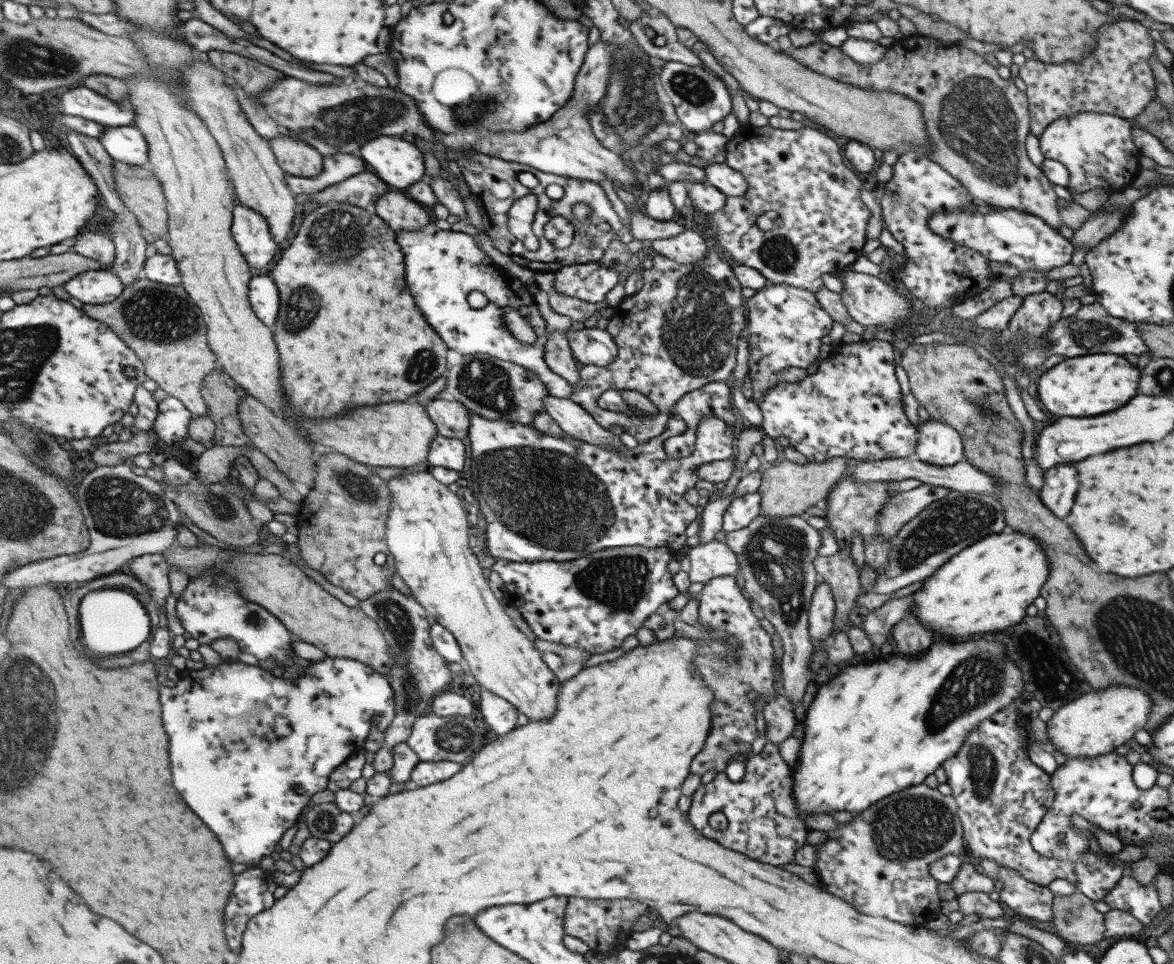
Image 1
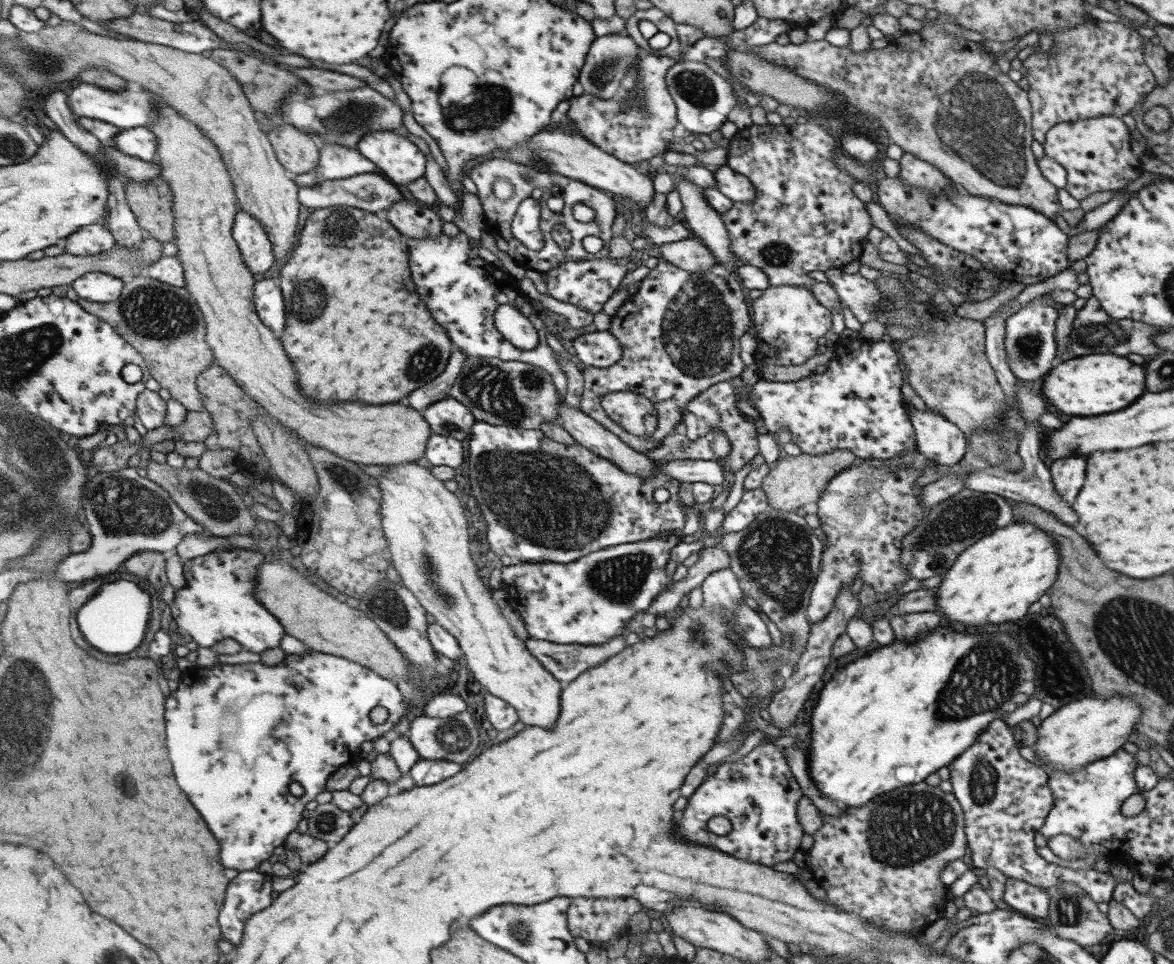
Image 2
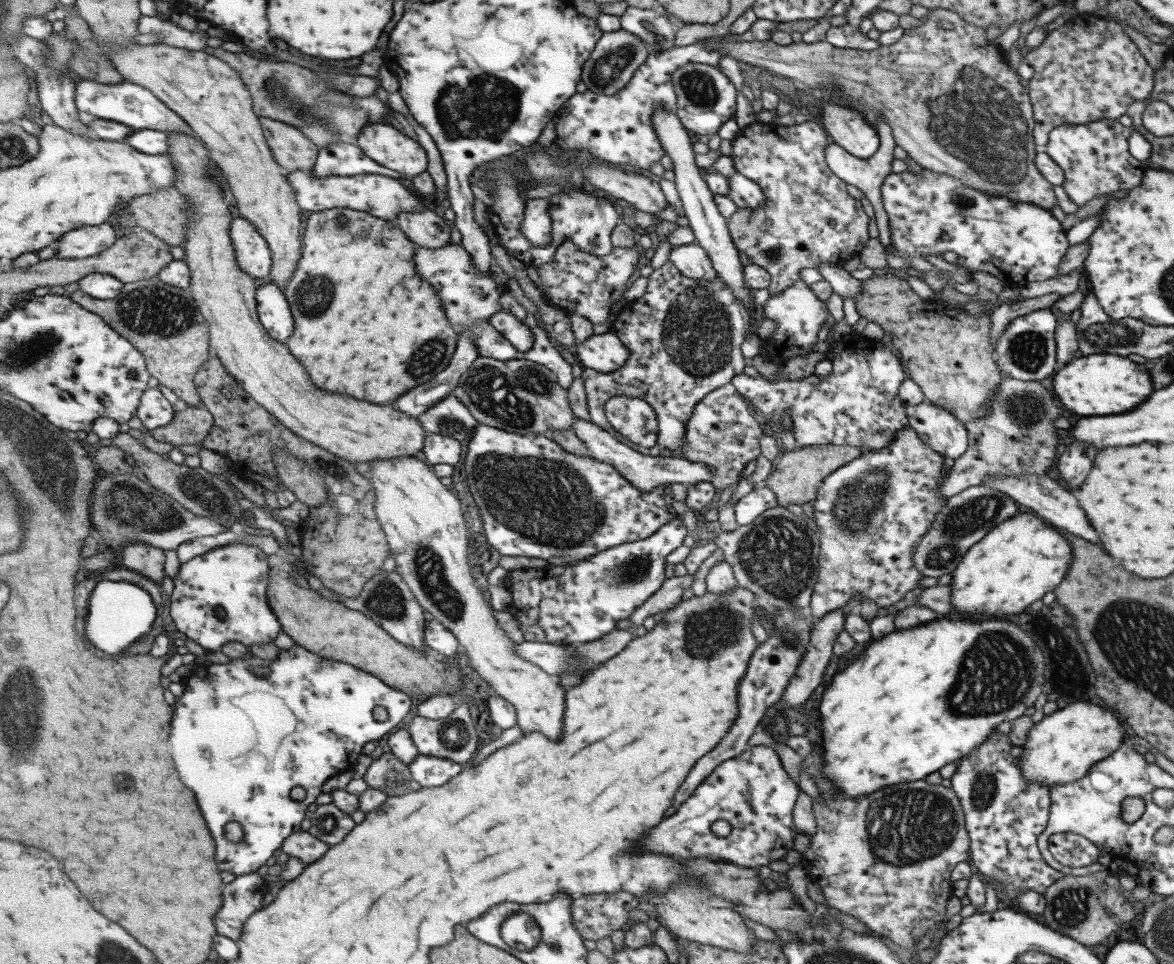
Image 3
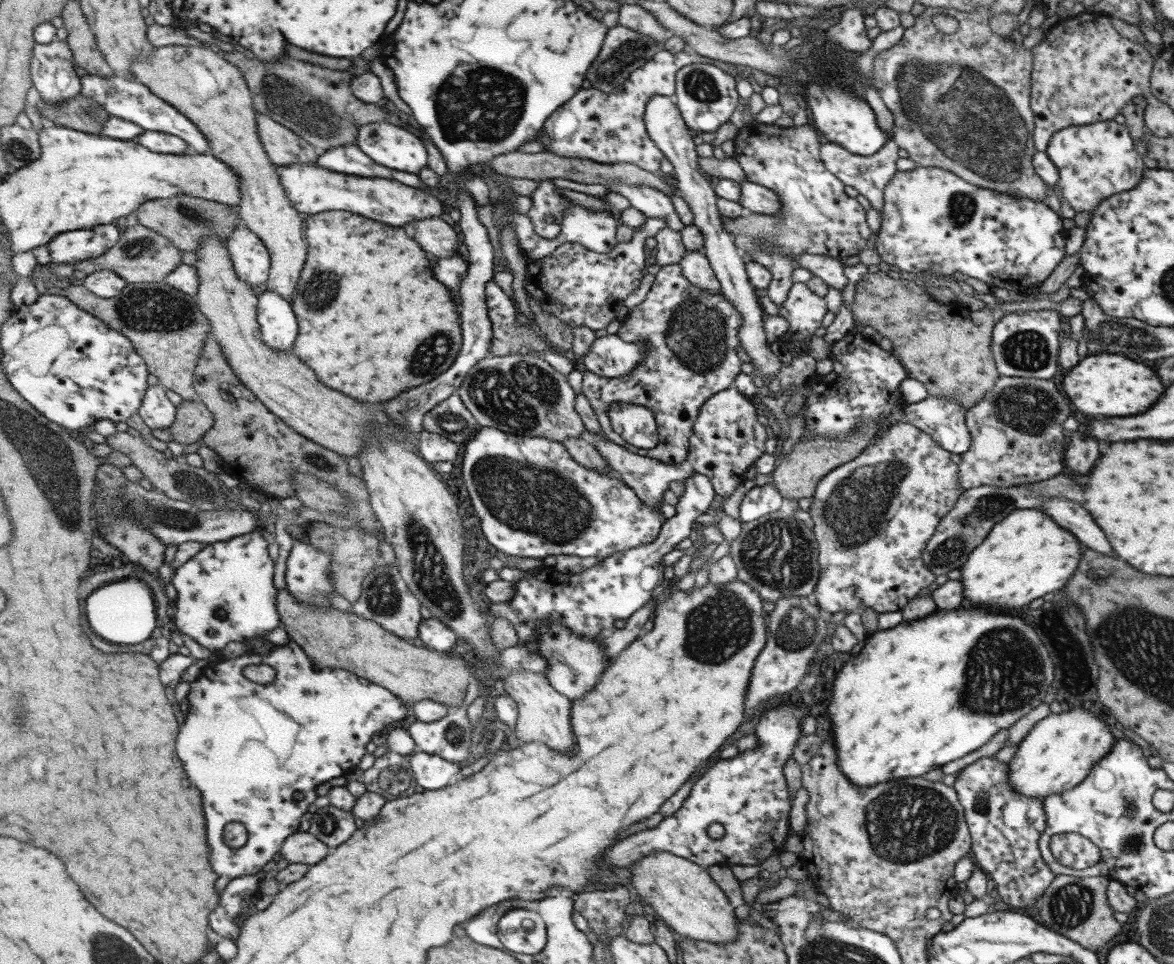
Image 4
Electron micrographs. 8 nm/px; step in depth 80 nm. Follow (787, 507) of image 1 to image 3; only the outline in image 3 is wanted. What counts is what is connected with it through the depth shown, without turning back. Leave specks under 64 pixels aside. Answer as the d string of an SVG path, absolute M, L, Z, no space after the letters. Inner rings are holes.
M827 445L807 446L807 448L797 446L791 452L784 452L783 456L779 458L779 462L772 467L768 477L763 480L763 486L774 494L779 507L785 507L788 504L801 505L804 502L811 503L821 481L860 454L861 450L857 446Z

